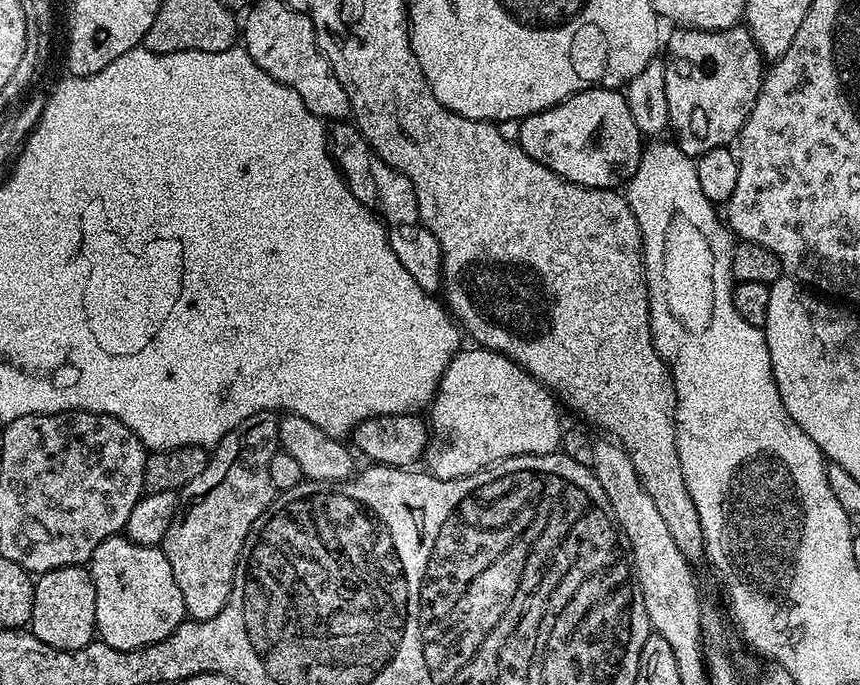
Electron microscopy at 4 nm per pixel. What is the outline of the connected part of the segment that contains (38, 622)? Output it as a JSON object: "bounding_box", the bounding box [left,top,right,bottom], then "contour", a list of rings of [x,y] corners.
{"bounding_box":[31,564,96,654],"contour":[[[75,564],[39,573],[34,580],[34,610],[31,635],[41,645],[56,648],[60,654],[75,654],[93,643],[96,631],[96,591],[92,573],[87,567]]]}

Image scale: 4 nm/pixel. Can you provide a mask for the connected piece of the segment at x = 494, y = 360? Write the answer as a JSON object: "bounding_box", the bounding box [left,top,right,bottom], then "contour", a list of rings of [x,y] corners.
{"bounding_box":[426,346,562,480],"contour":[[[472,346],[469,352],[464,351],[457,351],[449,360],[436,387],[436,395],[430,401],[432,420],[426,460],[432,463],[432,475],[453,480],[459,476],[472,476],[480,469],[499,464],[511,456],[545,456],[547,452],[557,451],[562,444],[562,423],[556,413],[557,401],[553,393],[500,352],[479,346]]]}

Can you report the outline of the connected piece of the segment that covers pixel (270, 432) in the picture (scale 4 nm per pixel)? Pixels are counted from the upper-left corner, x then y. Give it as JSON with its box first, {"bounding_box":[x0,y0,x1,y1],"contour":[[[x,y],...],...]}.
{"bounding_box":[162,411,279,621],"contour":[[[271,411],[256,412],[220,439],[211,449],[206,470],[178,493],[176,517],[162,547],[182,590],[184,611],[195,621],[214,618],[230,598],[250,533],[274,500],[268,466],[279,438],[277,417]]]}

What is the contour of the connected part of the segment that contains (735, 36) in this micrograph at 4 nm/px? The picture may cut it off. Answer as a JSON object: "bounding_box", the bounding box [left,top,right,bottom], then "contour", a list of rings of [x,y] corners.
{"bounding_box":[664,26,766,158],"contour":[[[680,26],[675,31],[666,40],[666,48],[668,44],[672,61],[669,59],[664,65],[668,123],[671,131],[676,131],[675,143],[680,145],[686,155],[695,158],[715,148],[731,145],[739,137],[756,105],[756,95],[760,92],[766,75],[766,61],[752,41],[752,33],[744,26],[726,28],[722,32],[702,32],[699,28]]]}

